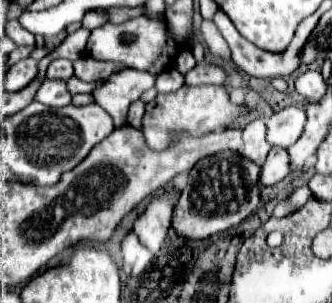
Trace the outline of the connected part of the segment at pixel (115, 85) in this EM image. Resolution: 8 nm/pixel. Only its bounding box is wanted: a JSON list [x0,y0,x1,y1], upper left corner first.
[93,68,155,128]

